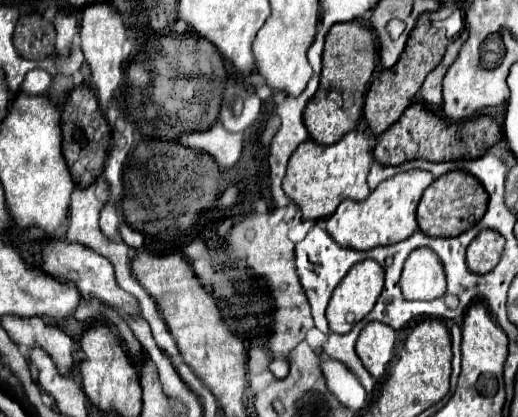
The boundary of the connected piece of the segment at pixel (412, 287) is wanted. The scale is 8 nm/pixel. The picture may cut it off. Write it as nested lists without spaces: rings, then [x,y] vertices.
[[[416,248],[404,262],[400,288],[406,300],[434,300],[446,292],[444,266],[428,248]]]

